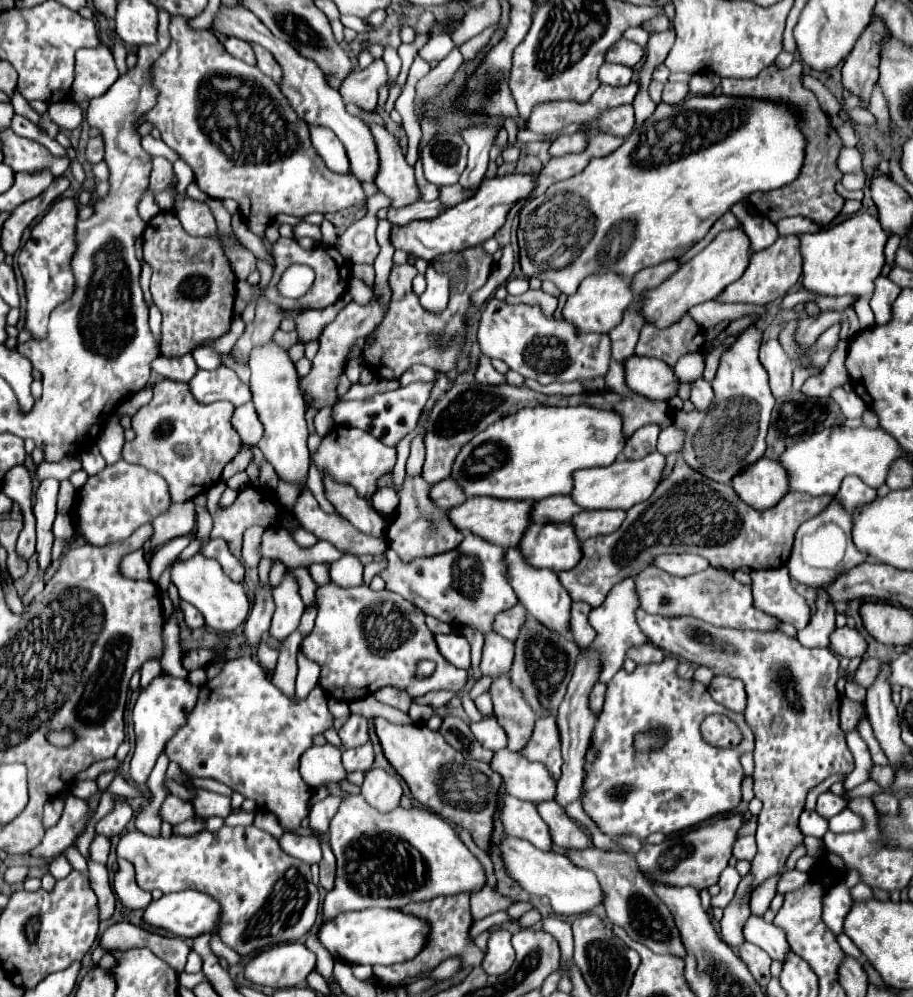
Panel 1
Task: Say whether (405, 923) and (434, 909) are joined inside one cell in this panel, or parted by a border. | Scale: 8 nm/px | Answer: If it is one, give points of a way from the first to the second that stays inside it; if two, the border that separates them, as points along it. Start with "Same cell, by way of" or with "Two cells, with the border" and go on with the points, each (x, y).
Two cells, with the border (372, 966), (390, 966), (411, 961), (428, 944), (431, 931), (430, 924), (426, 923), (421, 917), (406, 913), (403, 909)

